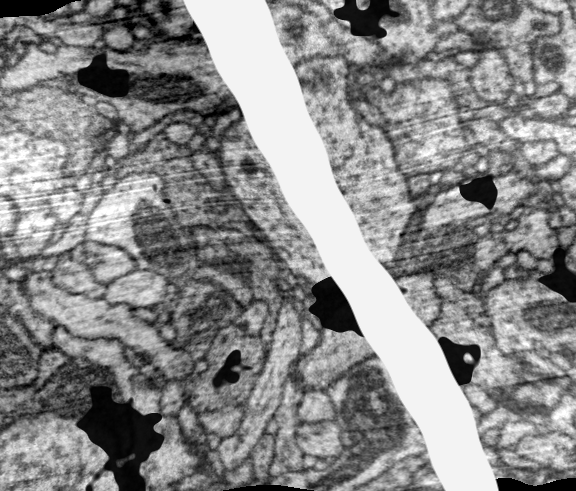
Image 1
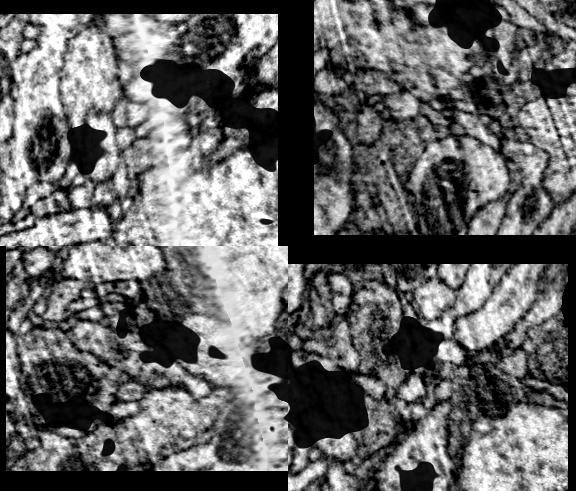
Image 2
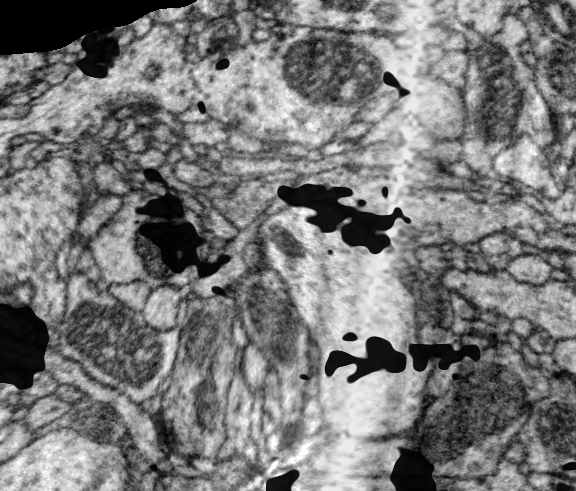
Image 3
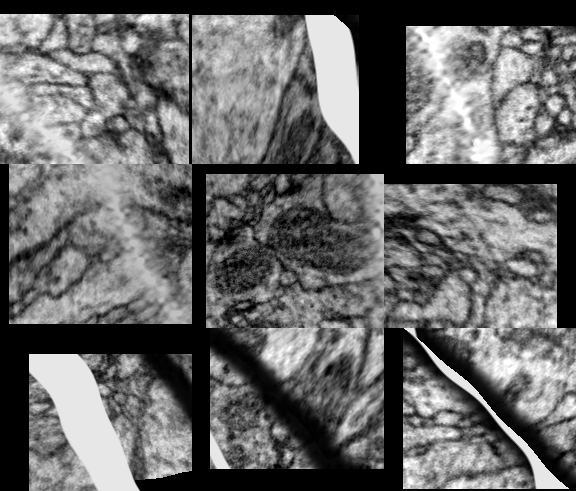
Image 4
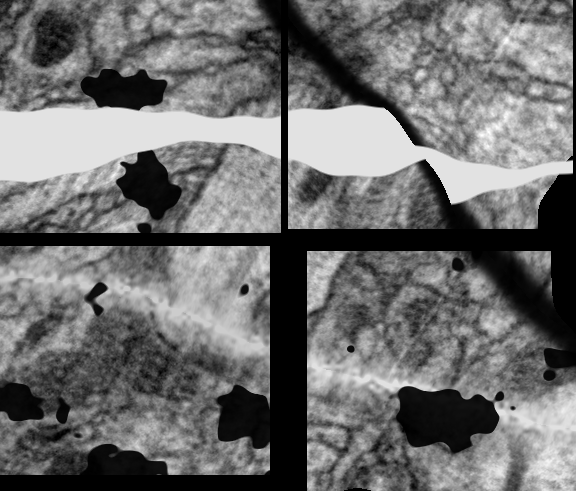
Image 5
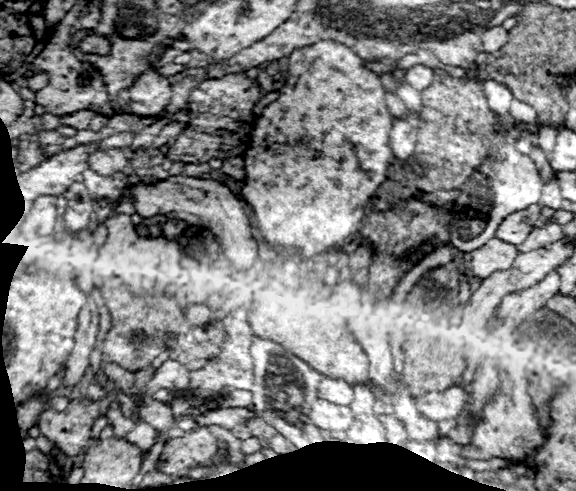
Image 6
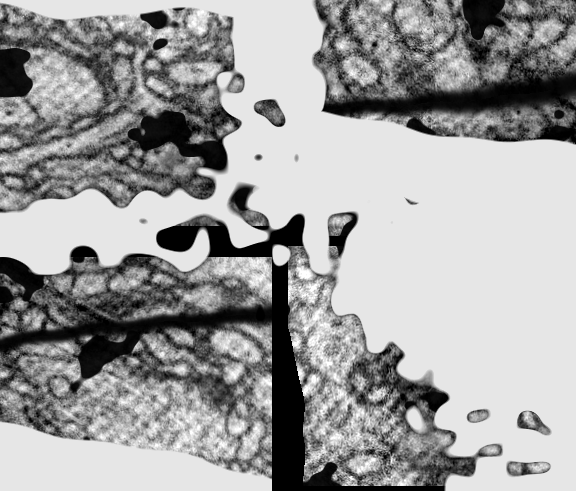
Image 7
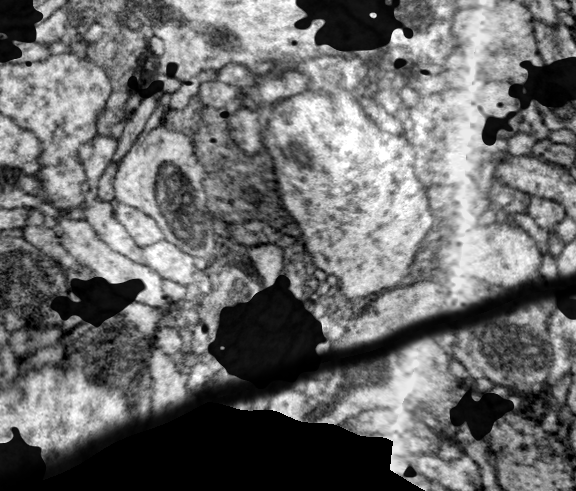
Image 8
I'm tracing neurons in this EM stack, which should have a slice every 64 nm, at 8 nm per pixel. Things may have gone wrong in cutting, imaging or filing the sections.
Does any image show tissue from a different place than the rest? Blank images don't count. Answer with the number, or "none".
7

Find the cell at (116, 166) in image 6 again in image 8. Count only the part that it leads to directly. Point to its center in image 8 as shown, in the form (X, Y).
(548, 217)

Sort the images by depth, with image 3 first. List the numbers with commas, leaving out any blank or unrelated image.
3, 4, 5, 2, 8, 1, 6

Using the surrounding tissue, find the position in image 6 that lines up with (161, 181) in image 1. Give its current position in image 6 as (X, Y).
(461, 138)

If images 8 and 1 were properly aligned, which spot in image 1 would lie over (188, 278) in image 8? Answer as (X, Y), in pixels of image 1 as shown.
(158, 293)

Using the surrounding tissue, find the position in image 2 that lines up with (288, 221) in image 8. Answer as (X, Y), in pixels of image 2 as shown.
(352, 224)

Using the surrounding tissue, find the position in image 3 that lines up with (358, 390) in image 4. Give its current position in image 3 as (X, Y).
(56, 324)

